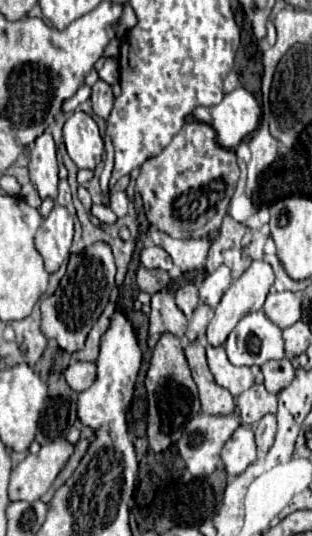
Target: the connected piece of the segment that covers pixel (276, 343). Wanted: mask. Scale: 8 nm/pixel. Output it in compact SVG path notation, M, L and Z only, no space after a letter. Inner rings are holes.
M263 310L247 314L229 334L225 342L227 358L235 366L263 366L267 360L285 356L283 336Z

